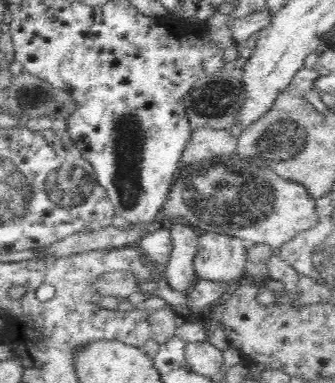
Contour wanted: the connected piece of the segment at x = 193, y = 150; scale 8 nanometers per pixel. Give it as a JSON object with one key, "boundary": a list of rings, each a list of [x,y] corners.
{"boundary":[[[199,127],[189,133],[179,155],[181,167],[235,151],[236,137],[229,137],[226,128]]]}

